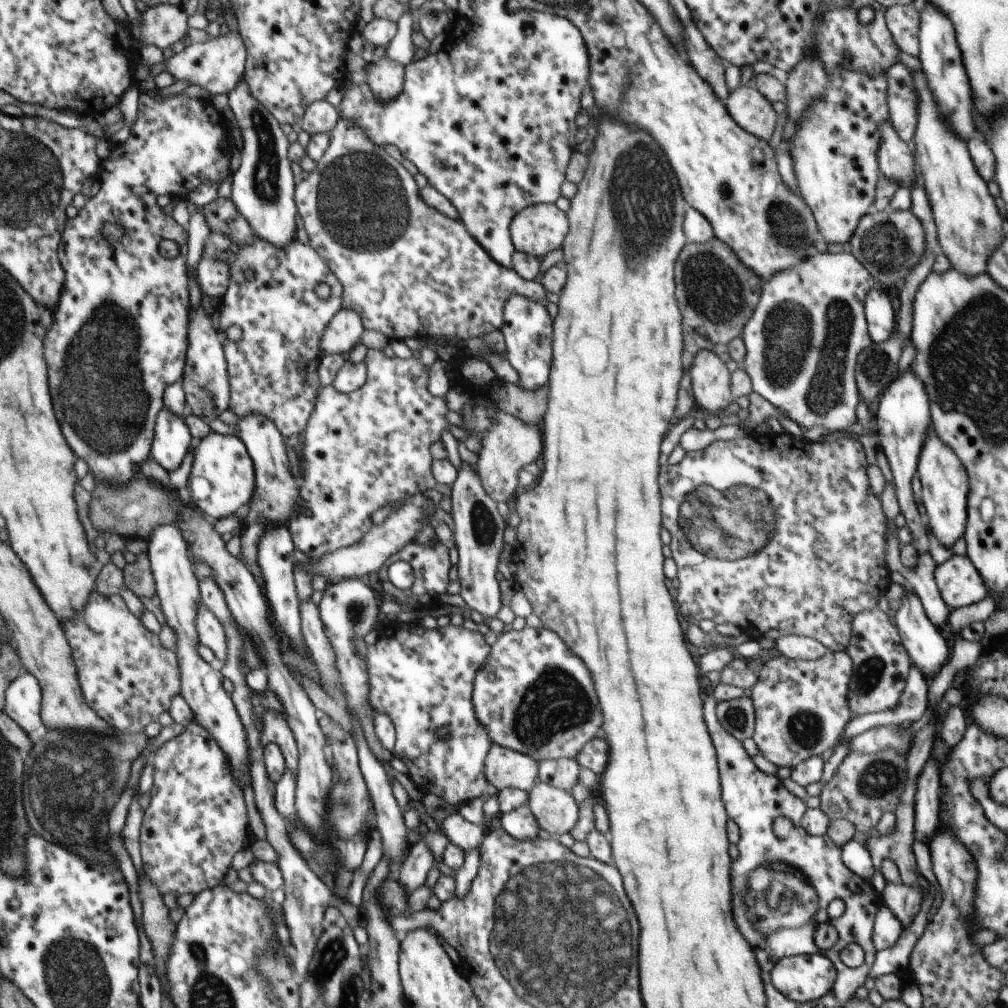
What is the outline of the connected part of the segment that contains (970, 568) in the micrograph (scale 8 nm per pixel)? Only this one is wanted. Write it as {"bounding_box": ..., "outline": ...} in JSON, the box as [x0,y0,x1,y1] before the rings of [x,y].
{"bounding_box":[933,554,988,608],"outline":[[[953,554],[950,560],[935,567],[933,578],[941,598],[950,608],[981,603],[988,596],[987,587],[968,556]]]}

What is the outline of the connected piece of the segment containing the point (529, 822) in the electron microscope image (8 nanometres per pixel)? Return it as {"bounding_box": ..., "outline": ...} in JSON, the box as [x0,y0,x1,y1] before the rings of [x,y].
{"bounding_box":[498,803,538,841],"outline":[[[526,803],[510,813],[499,813],[498,816],[503,830],[515,840],[526,841],[538,837],[538,822]]]}

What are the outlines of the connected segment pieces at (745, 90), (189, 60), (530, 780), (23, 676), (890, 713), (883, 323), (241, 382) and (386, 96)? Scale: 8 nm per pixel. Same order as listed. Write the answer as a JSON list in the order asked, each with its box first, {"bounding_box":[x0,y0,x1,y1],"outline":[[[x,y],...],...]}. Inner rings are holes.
[{"bounding_box":[724,85,778,142],"outline":[[[740,85],[724,102],[738,126],[766,142],[770,141],[778,118],[772,105],[756,88]]]},{"bounding_box":[164,32,247,95],"outline":[[[229,32],[226,36],[219,35],[217,38],[210,37],[206,42],[198,42],[189,47],[179,47],[173,56],[164,59],[166,71],[174,76],[175,80],[189,80],[190,84],[199,85],[207,90],[210,95],[229,94],[234,91],[241,82],[245,72],[247,49],[239,32]]]},{"bounding_box":[484,743,538,793],"outline":[[[494,743],[484,762],[484,775],[498,791],[511,787],[528,793],[538,782],[537,764],[530,756]]]},{"bounding_box":[3,672,42,735],"outline":[[[22,672],[5,691],[3,712],[26,735],[32,734],[42,724],[41,689],[38,680],[28,672]]]},{"bounding_box":[838,665,928,744],"outline":[[[912,665],[898,704],[884,711],[853,716],[838,744],[848,743],[849,739],[874,728],[910,726],[918,721],[926,712],[928,687],[928,680]]]},{"bounding_box":[863,288,897,343],"outline":[[[872,288],[863,296],[867,330],[873,343],[885,342],[896,330],[897,318],[885,288]]]},{"bounding_box":[215,236,343,438],"outline":[[[256,236],[250,245],[242,245],[235,252],[235,258],[228,262],[229,287],[225,295],[215,302],[218,332],[226,335],[230,326],[239,326],[242,338],[239,342],[225,339],[225,354],[229,362],[229,376],[232,382],[232,411],[238,417],[255,413],[269,419],[282,434],[283,438],[299,435],[305,430],[307,421],[314,411],[314,402],[321,386],[317,369],[320,362],[321,335],[330,320],[343,308],[343,287],[338,278],[330,271],[326,262],[311,245],[300,244],[294,238],[285,247],[274,247],[266,240]],[[274,256],[278,266],[274,270],[266,267],[266,260]],[[250,266],[254,280],[245,280],[243,270]],[[320,283],[330,286],[332,292],[328,300],[320,299],[315,288]]]},{"bounding_box":[366,56,405,104],"outline":[[[386,56],[376,57],[374,63],[366,68],[368,84],[375,100],[387,104],[395,100],[401,93],[405,82],[405,68],[389,60]]]}]

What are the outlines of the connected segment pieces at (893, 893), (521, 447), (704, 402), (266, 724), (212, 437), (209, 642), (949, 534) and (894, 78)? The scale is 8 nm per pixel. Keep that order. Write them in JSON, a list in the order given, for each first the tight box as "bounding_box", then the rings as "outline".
[{"bounding_box":[880,885,924,928],"outline":[[[919,885],[912,887],[890,886],[884,888],[884,892],[880,894],[883,896],[883,905],[896,916],[903,928],[909,927],[914,921],[924,899]]]},{"bounding_box":[478,410,542,503],"outline":[[[494,410],[495,424],[482,440],[482,450],[478,455],[478,477],[484,491],[496,503],[506,503],[515,494],[518,485],[518,472],[532,462],[538,462],[542,452],[542,436],[539,424],[527,424],[518,418]]]},{"bounding_box":[690,349,734,413],"outline":[[[702,349],[694,356],[690,378],[697,407],[716,413],[734,401],[730,372],[714,352]]]},{"bounding_box":[261,711,297,772],"outline":[[[265,711],[261,715],[261,744],[263,748],[269,743],[276,744],[285,759],[285,766],[297,772],[297,745],[285,718],[277,711]]]},{"bounding_box":[189,433,254,521],"outline":[[[209,433],[196,442],[192,472],[189,476],[189,500],[194,508],[198,508],[211,521],[235,514],[246,504],[250,504],[254,493],[254,472],[252,458],[244,442],[235,435]]]},{"bounding_box":[196,604,227,664],"outline":[[[204,604],[197,612],[196,628],[198,640],[214,653],[216,663],[222,664],[227,656],[225,633],[219,620]]]},{"bounding_box":[917,426,969,549],"outline":[[[929,426],[925,433],[925,442],[918,458],[917,472],[921,483],[919,502],[924,505],[927,514],[927,528],[946,549],[964,535],[967,522],[967,501],[969,479],[960,458],[938,437]]]},{"bounding_box":[886,63,917,144],"outline":[[[901,63],[886,71],[888,80],[889,122],[904,143],[911,144],[917,124],[917,99],[912,72]]]}]

